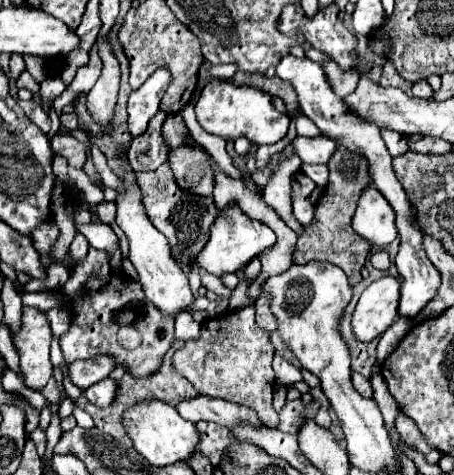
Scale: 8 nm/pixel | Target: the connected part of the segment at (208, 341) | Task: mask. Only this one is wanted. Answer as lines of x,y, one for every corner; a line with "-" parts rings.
246,306
242,310
226,312
216,318
208,318
202,324
200,336
196,340
188,340
174,354
174,368
190,380
190,384
212,398
222,398
228,402
236,402
256,410
262,424
268,428
278,426
278,414
272,408
272,394
276,386
272,356
274,346
270,342
270,332
262,330
256,320
254,306

